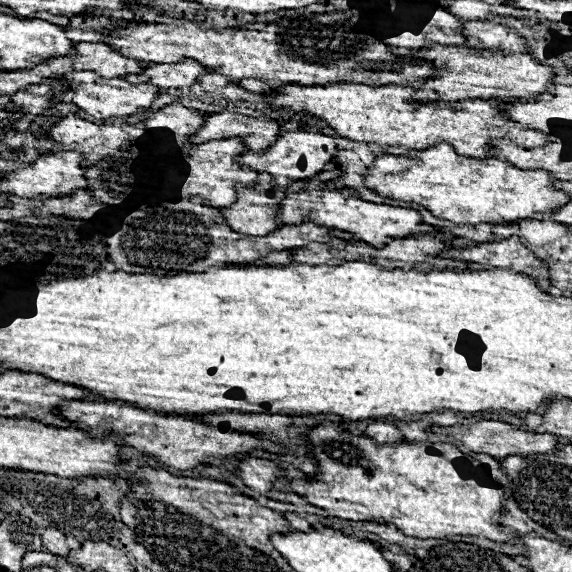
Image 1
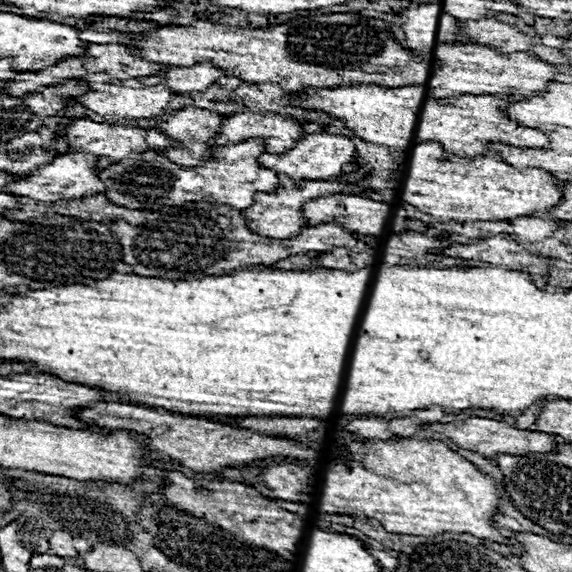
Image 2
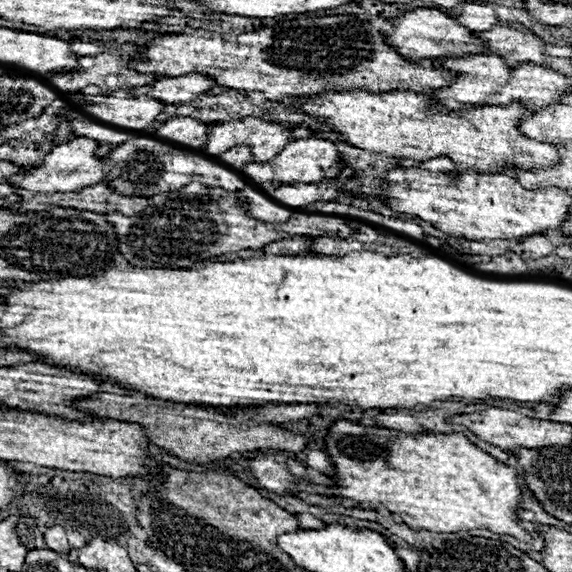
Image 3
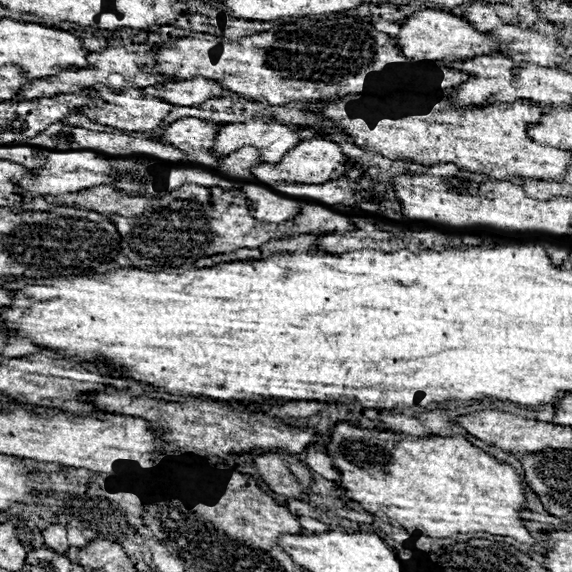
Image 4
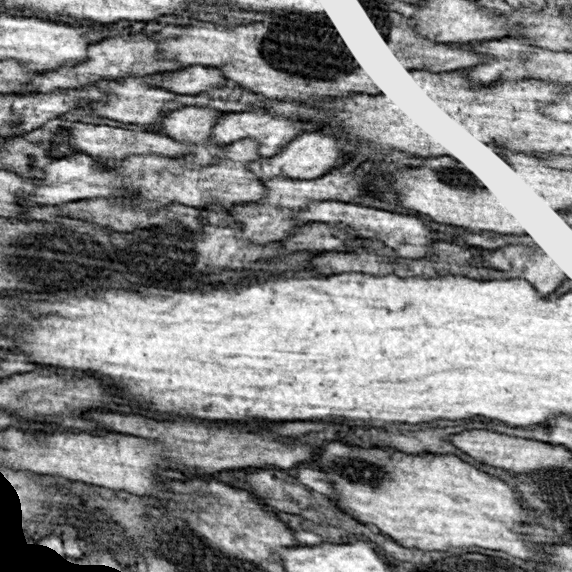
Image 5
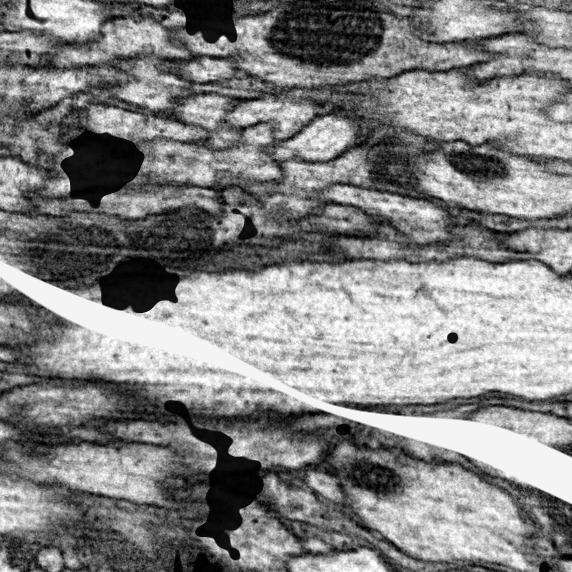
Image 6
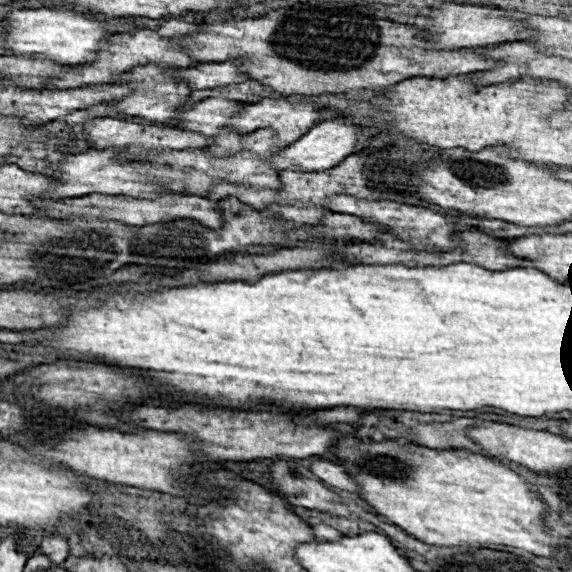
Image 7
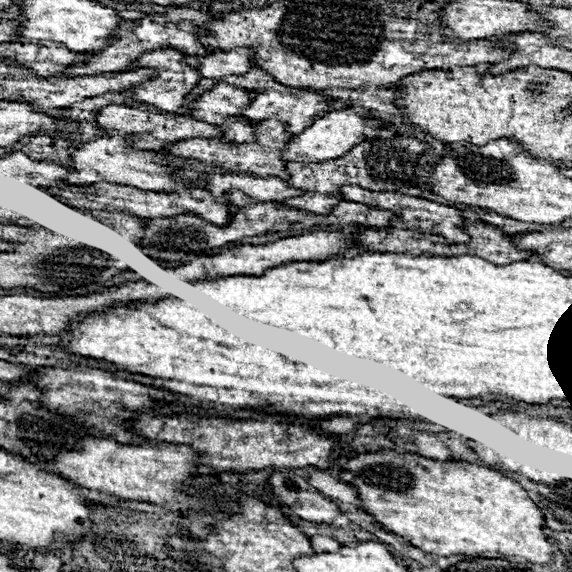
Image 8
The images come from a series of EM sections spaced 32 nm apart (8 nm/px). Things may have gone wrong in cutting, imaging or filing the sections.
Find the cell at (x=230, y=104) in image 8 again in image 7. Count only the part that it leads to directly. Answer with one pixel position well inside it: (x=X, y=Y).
(x=209, y=118)

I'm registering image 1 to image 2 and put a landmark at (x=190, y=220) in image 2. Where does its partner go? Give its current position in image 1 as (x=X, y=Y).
(x=176, y=217)

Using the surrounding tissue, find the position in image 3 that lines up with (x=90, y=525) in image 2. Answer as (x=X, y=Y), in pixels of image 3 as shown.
(x=83, y=518)

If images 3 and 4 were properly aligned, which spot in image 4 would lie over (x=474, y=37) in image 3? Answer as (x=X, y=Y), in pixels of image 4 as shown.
(x=476, y=37)

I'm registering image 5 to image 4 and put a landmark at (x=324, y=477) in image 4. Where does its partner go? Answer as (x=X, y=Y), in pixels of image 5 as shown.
(x=313, y=491)

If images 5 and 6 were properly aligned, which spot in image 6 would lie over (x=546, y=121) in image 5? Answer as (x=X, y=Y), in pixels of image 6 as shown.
(x=541, y=121)

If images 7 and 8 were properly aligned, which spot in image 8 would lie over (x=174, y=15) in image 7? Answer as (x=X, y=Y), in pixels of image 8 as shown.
(x=180, y=2)

